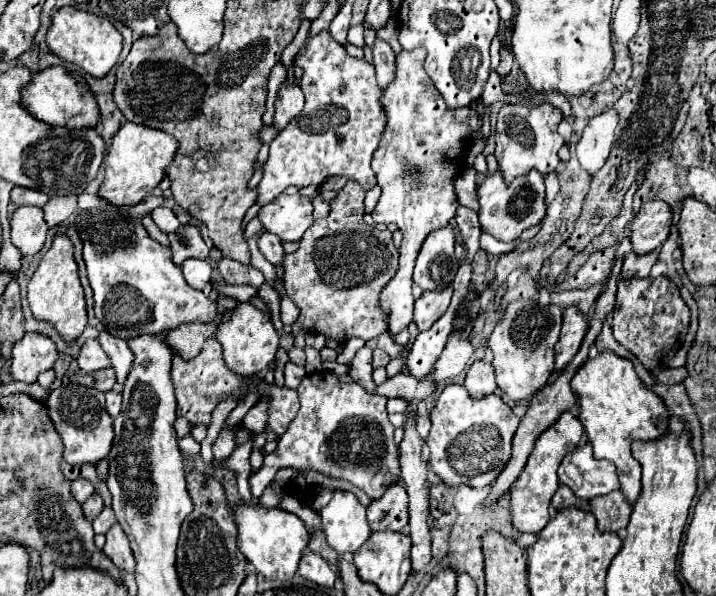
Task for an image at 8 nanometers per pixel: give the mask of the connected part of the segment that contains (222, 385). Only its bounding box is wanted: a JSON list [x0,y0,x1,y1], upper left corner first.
[173,338,255,426]

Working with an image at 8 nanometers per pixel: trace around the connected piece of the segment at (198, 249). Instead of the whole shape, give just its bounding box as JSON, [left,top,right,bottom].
[169,224,209,266]

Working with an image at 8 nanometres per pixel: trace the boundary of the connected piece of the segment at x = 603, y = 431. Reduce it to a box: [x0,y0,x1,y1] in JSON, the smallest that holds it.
[571,352,669,506]

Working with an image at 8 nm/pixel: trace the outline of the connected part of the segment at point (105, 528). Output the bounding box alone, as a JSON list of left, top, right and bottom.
[93,508,117,534]

